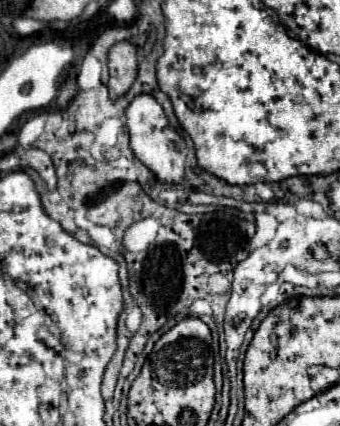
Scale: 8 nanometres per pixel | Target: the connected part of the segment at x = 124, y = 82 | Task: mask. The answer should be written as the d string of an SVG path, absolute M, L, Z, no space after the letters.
M120 41L108 53L108 67L110 67L110 97L116 99L124 95L138 73L138 51L132 43Z

